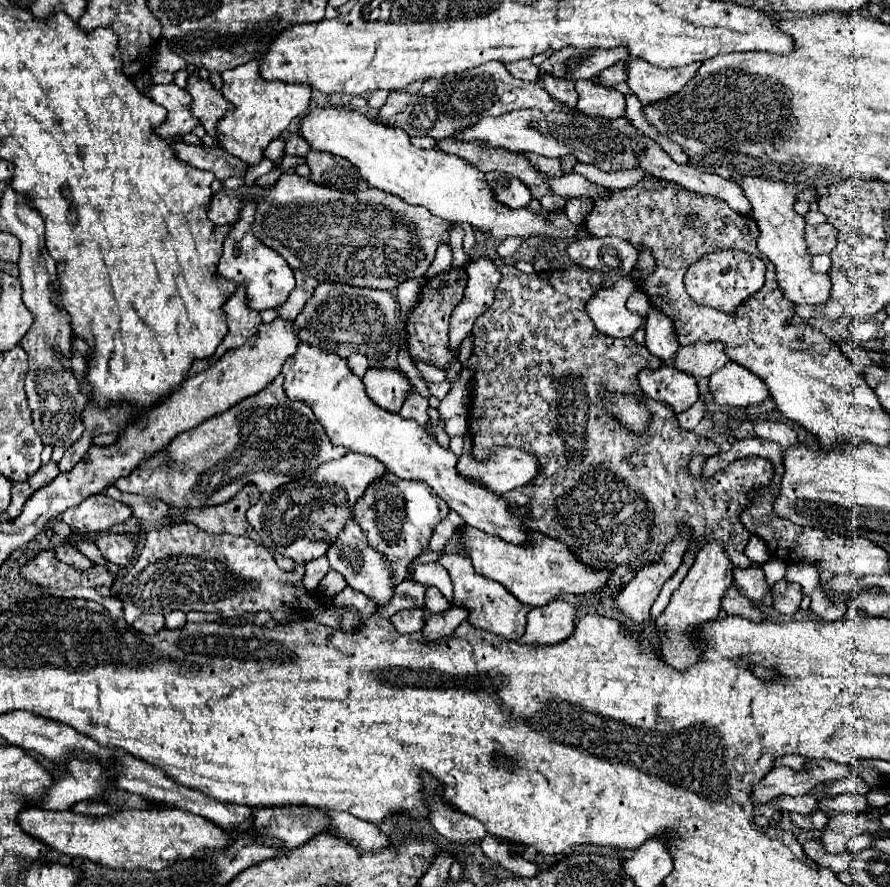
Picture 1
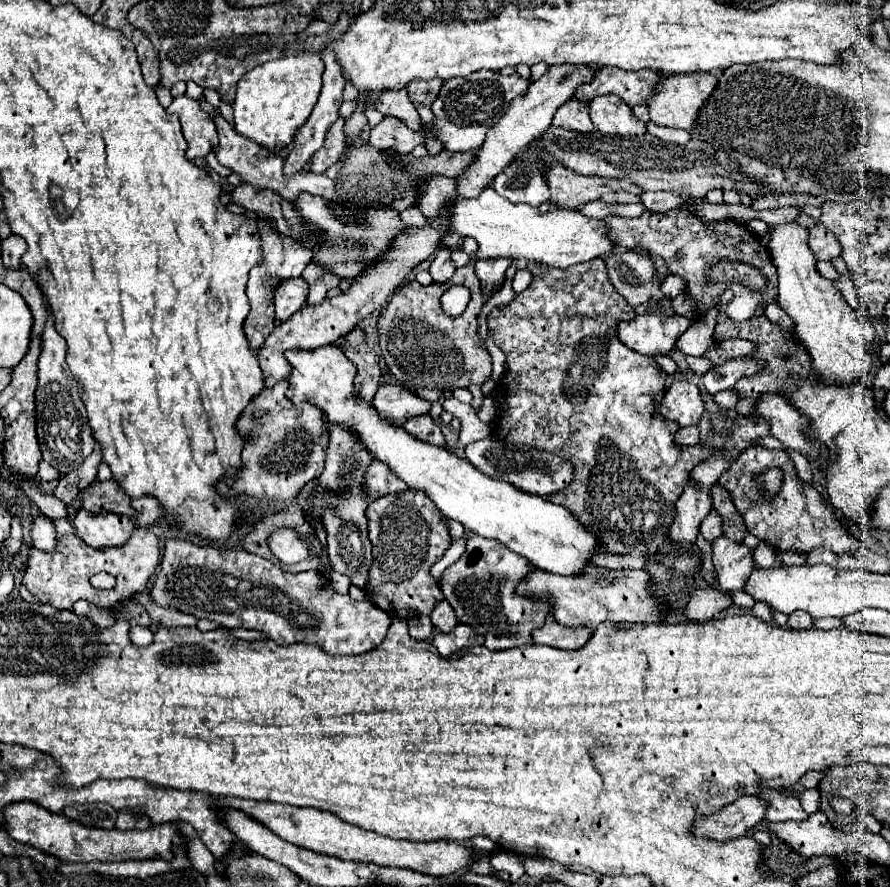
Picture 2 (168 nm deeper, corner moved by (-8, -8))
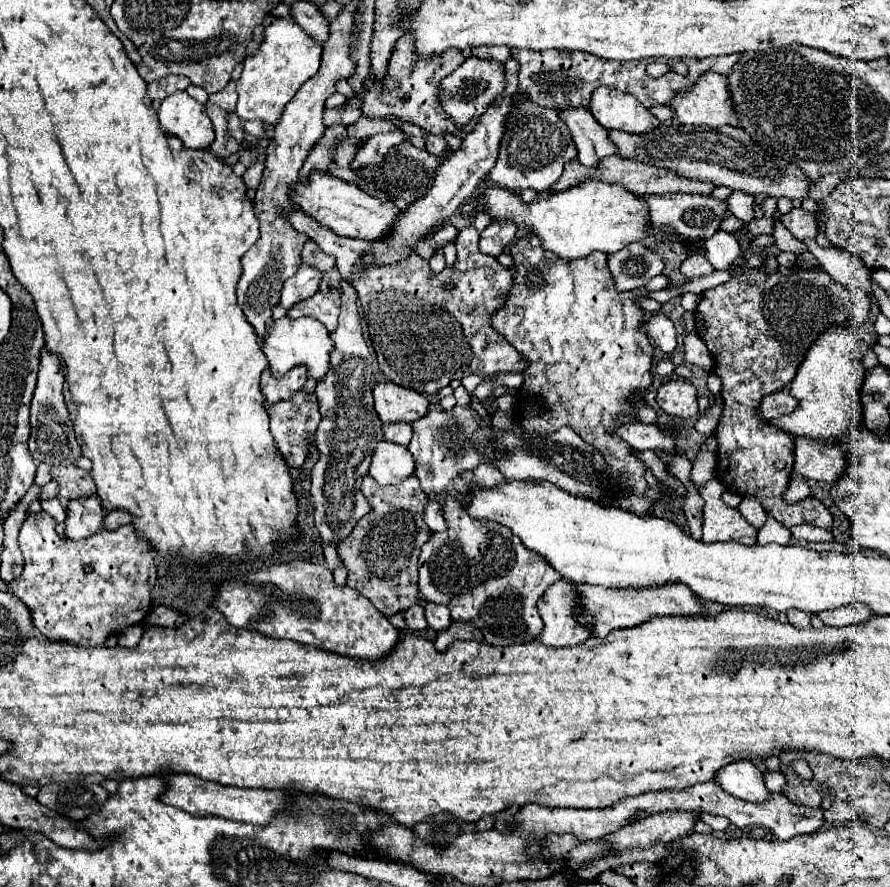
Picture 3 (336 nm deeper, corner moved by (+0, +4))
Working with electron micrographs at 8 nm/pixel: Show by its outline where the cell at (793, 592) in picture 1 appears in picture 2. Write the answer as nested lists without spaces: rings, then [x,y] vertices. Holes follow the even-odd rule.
[[[794,611],[788,617],[788,627],[792,627],[792,629],[810,629],[812,627],[812,617],[806,615],[806,611]]]

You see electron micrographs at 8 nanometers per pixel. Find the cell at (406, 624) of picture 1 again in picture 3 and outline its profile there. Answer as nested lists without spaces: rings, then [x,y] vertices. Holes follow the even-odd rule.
[[[412,605],[406,613],[404,613],[404,619],[406,619],[406,625],[412,629],[412,631],[424,631],[428,627],[426,619],[424,619],[424,609],[422,605]]]

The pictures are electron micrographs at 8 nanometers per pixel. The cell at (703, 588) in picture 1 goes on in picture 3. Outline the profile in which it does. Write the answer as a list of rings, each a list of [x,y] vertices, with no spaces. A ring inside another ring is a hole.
[[[710,479],[706,485],[694,485],[694,489],[704,499],[702,511],[702,527],[704,527],[704,543],[714,541],[738,541],[742,545],[756,543],[756,529],[740,515],[738,509],[728,507],[720,495],[726,487],[718,479]]]

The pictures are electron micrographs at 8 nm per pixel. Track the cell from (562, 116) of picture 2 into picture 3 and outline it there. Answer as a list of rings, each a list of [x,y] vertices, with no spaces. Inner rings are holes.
[[[574,109],[574,111],[560,111],[562,121],[568,123],[568,129],[574,137],[578,147],[578,161],[584,167],[594,167],[604,157],[616,155],[618,147],[610,141],[608,131],[594,119],[588,109]]]

